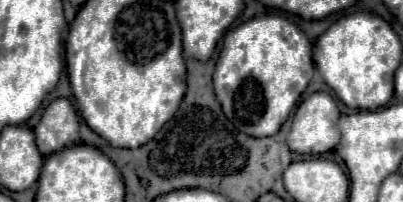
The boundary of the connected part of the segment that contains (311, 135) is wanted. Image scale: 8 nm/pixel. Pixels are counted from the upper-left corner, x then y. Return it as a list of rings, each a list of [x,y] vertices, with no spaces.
[[[314,92],[296,110],[288,148],[298,154],[324,154],[336,148],[340,110],[334,98],[326,92]]]

